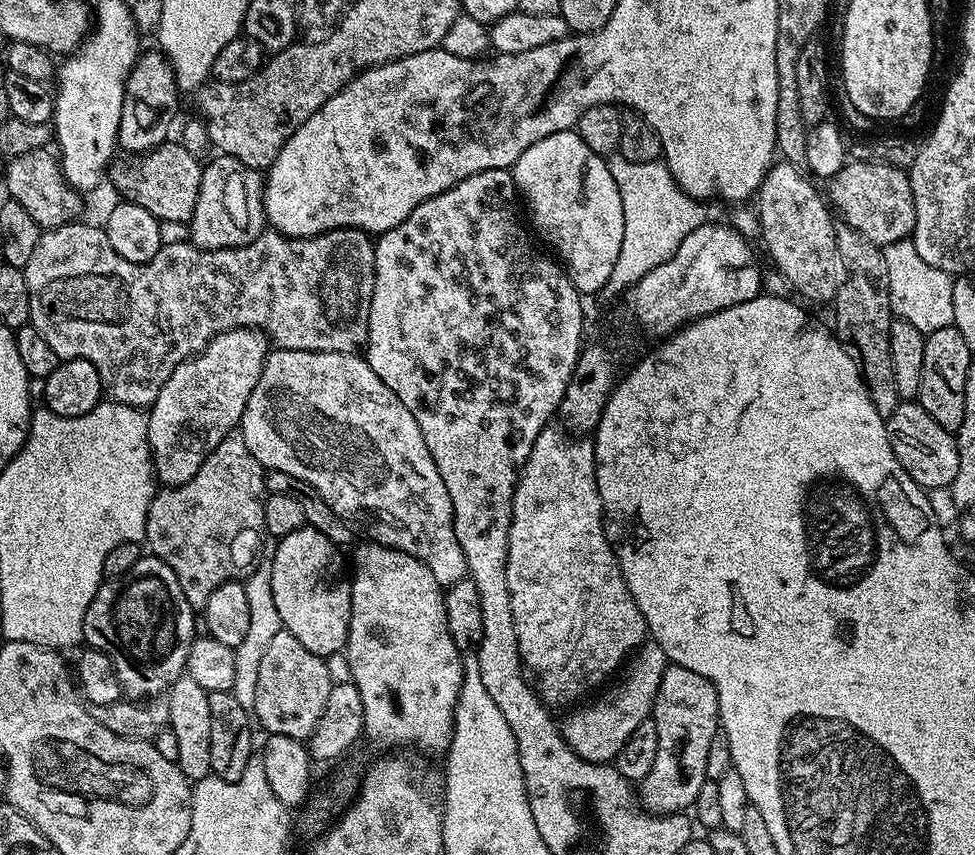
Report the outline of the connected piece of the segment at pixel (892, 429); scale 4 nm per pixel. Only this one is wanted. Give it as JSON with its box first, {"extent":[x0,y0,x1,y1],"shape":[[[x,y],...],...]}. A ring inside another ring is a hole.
{"extent":[886,402,958,489],"shape":[[[901,402],[894,414],[886,417],[888,425],[888,441],[894,450],[894,458],[910,474],[910,478],[919,488],[947,489],[954,482],[954,474],[958,474],[958,445],[951,432],[942,430],[926,410],[918,402]]]}

